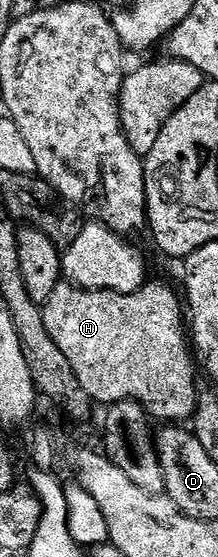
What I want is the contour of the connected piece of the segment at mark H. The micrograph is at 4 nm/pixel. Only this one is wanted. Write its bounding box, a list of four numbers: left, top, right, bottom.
[42,281,197,421]

